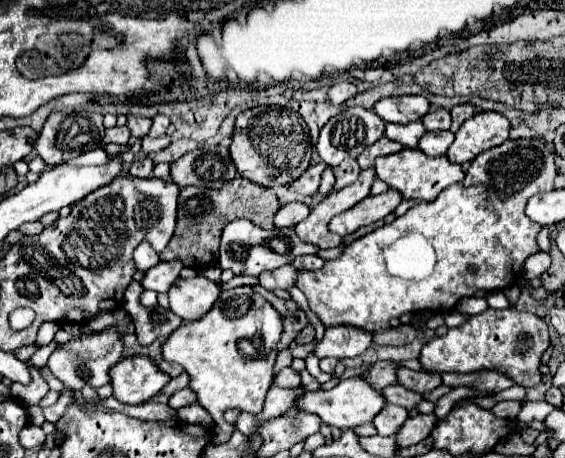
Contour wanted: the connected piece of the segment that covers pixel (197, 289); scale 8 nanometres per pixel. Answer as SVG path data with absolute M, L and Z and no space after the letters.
M194 276L190 280L178 278L168 290L170 310L186 322L198 320L214 306L218 294L220 294L218 284L204 276Z

